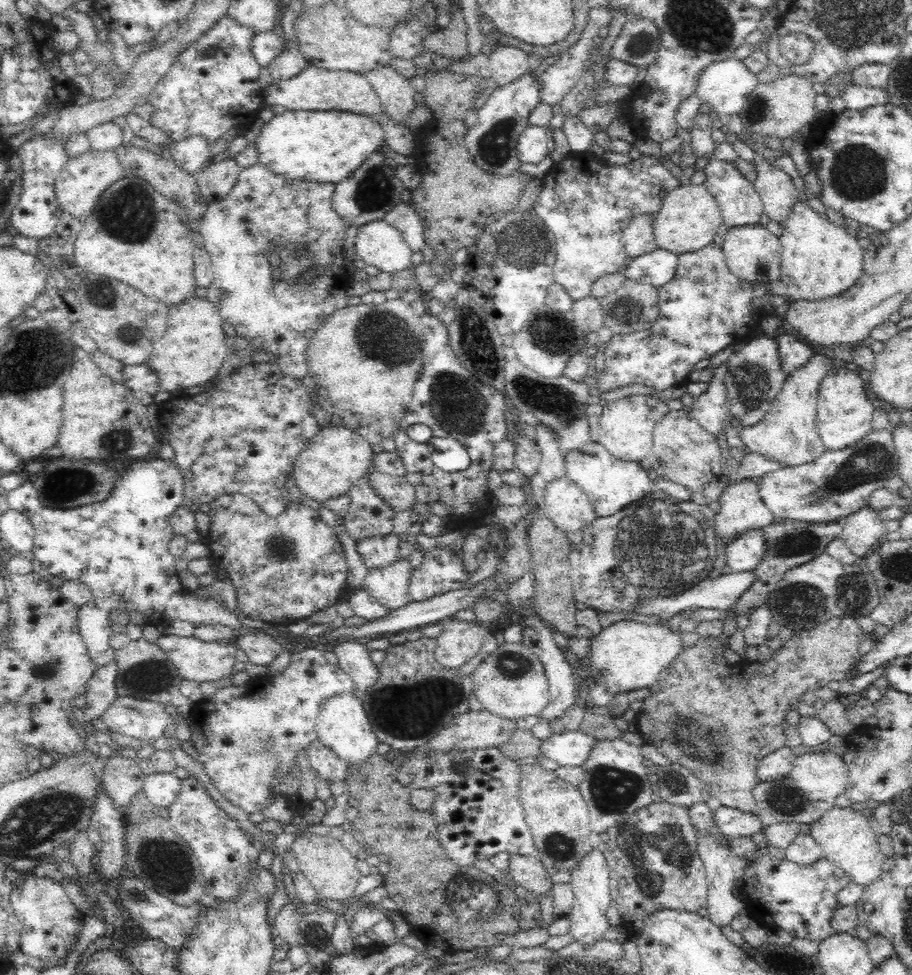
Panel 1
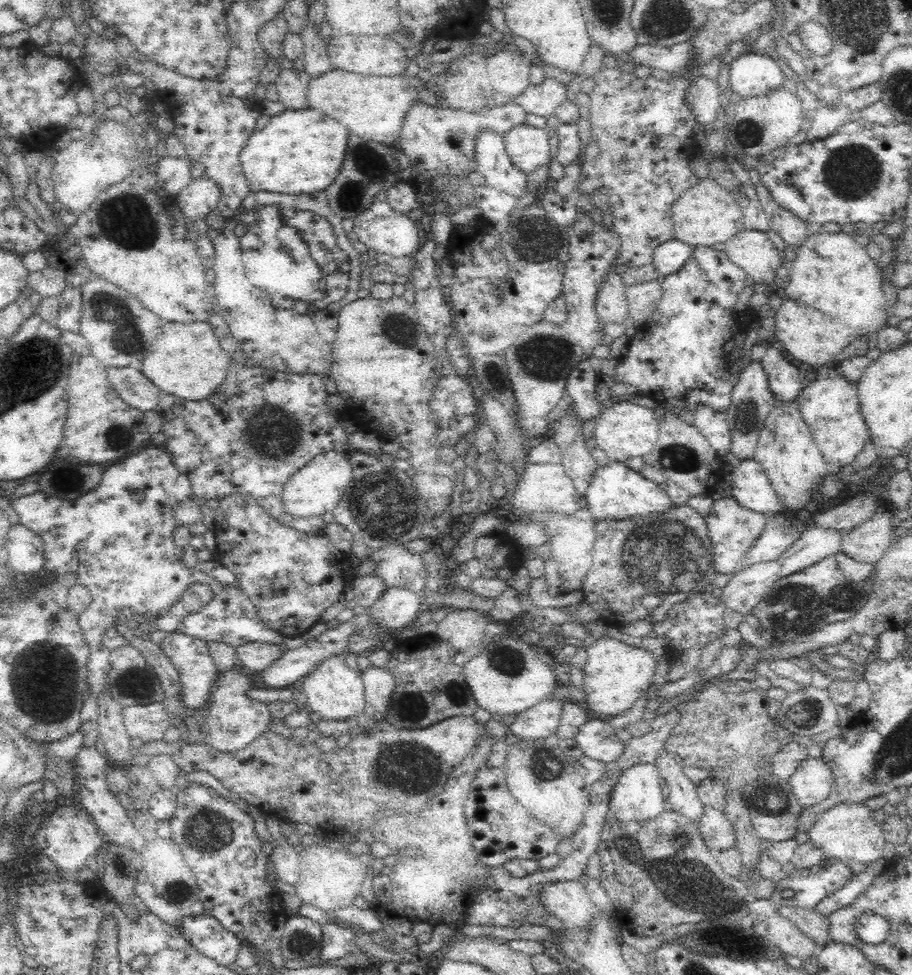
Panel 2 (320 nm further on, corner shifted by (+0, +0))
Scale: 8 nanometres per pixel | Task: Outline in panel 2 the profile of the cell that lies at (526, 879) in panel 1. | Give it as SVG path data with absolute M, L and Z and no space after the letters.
M579 881L542 886L541 902L545 910L568 929L584 929L596 914L591 897Z

